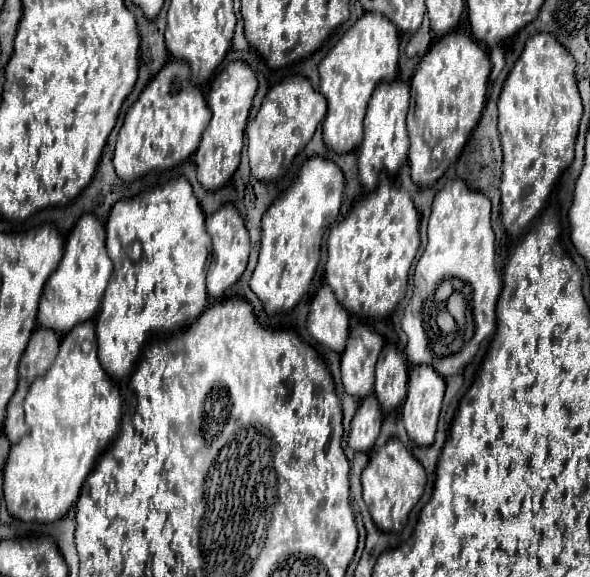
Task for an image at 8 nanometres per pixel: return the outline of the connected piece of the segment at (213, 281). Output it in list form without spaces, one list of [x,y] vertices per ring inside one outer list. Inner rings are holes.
[[[223,204],[217,212],[207,216],[205,224],[207,224],[209,236],[213,238],[211,264],[209,264],[209,272],[207,272],[207,292],[211,298],[221,298],[223,292],[239,280],[239,276],[243,274],[243,270],[247,266],[249,252],[251,252],[249,232],[247,232],[243,218],[239,216],[239,212],[233,204]]]

